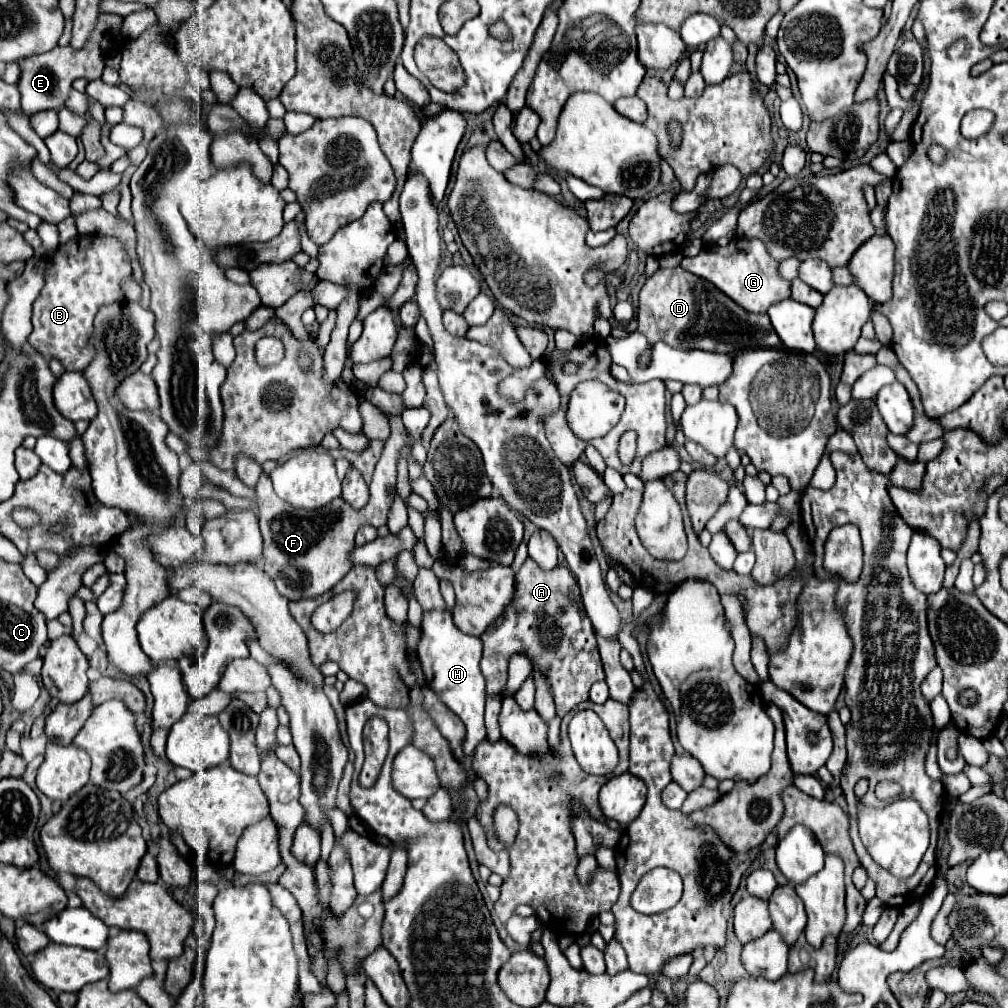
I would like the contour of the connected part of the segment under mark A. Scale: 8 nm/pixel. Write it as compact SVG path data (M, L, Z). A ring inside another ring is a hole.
M532 558L518 570L518 592L514 594L510 608L486 628L480 636L484 644L482 654L482 674L486 676L486 694L492 698L514 696L506 690L508 682L508 660L512 654L524 652L532 658L532 668L544 672L550 682L556 716L564 718L574 706L588 700L590 686L604 680L604 670L598 654L598 642L594 630L586 630L582 624L582 598L576 580L564 566L554 568L554 572L542 572ZM494 648L498 648L498 660L494 660ZM544 654L544 656L538 656ZM498 672L500 676L494 676Z

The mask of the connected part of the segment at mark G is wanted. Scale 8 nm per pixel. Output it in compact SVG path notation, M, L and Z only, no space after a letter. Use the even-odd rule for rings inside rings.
M736 238L722 247L718 244L706 246L698 256L684 258L680 264L686 272L692 272L708 282L712 282L718 290L722 290L726 296L730 296L736 304L750 312L766 312L772 302L784 300L790 296L790 280L784 280L778 274L780 262L774 260L762 240L748 240L748 238Z

